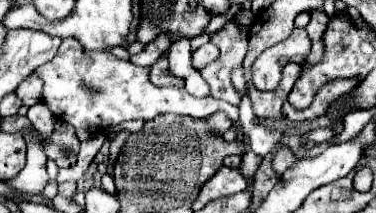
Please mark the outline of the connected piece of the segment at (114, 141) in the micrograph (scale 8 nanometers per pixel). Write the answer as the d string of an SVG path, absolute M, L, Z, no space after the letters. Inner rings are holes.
M123 129L123 131L117 131L113 137L111 137L111 155L109 155L109 165L107 165L107 171L111 173L111 167L115 167L115 159L119 157L119 151L123 149L123 143L129 139L131 131Z

